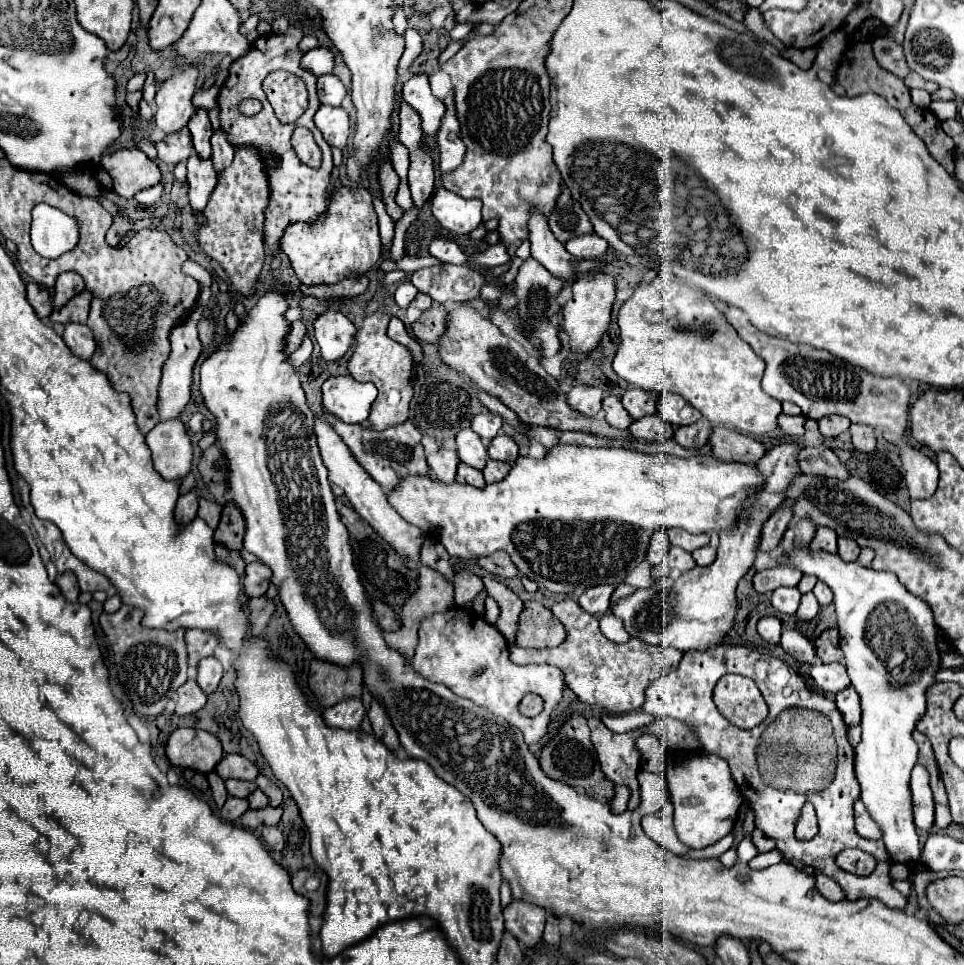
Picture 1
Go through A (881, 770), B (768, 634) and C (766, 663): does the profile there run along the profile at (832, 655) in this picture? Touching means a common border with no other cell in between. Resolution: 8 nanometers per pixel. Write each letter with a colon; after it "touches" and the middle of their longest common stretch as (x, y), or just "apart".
A: touches (839, 644)
B: apart
C: apart

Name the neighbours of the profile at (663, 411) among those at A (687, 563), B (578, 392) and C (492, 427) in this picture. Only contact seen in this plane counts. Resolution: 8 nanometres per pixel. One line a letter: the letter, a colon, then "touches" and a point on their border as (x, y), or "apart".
A: apart
B: apart
C: apart

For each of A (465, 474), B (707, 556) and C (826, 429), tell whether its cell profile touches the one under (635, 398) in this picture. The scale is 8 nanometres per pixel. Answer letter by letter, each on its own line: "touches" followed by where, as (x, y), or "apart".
A: apart
B: apart
C: apart

